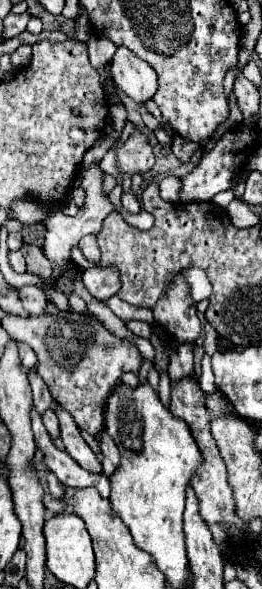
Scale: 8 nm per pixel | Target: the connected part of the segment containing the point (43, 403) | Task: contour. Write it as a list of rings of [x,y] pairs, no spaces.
[[[33,368],[29,372],[29,382],[31,382],[31,390],[33,390],[33,404],[35,408],[39,408],[39,412],[43,414],[47,408],[51,408],[53,404],[53,398],[51,398],[51,392],[45,384],[45,380],[39,376],[37,368]]]

